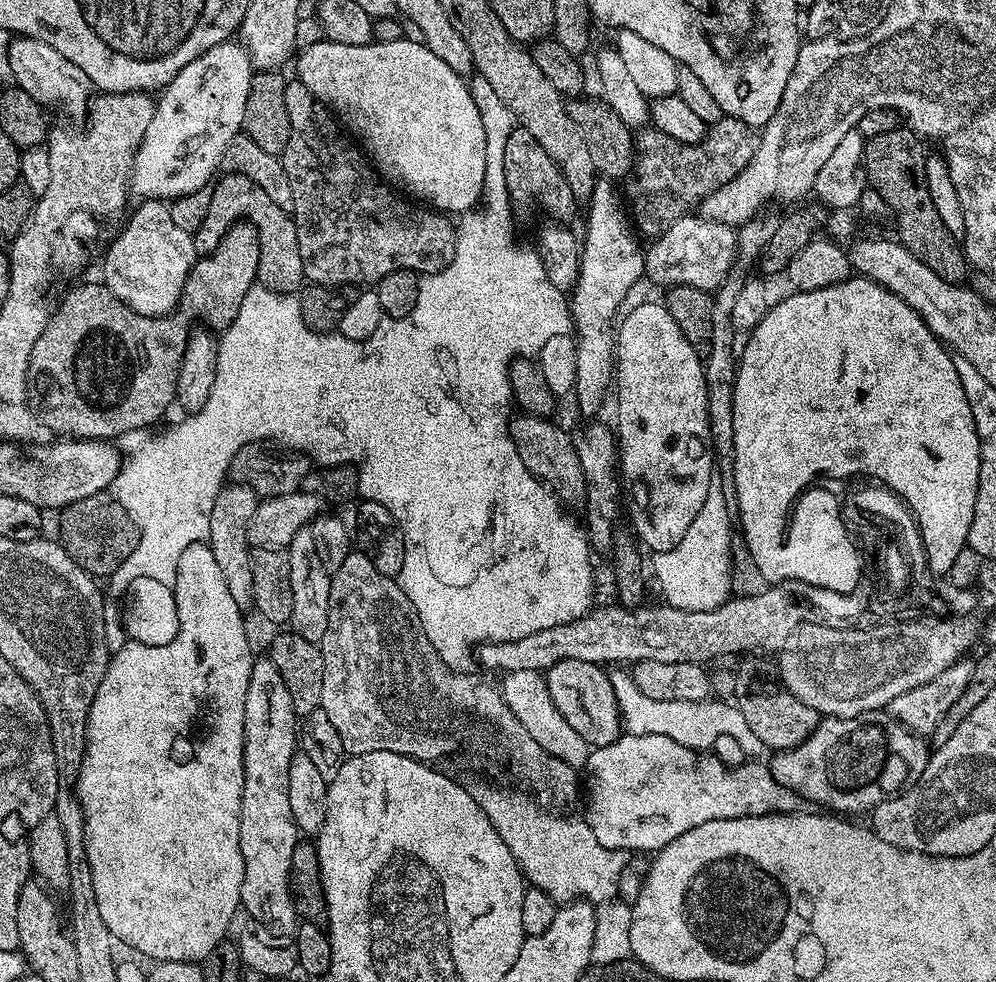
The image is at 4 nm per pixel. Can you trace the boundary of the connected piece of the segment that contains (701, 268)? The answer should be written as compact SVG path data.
M695 214L681 216L662 235L655 237L645 251L645 275L664 288L692 285L695 289L715 291L724 283L736 259L737 229L708 217Z

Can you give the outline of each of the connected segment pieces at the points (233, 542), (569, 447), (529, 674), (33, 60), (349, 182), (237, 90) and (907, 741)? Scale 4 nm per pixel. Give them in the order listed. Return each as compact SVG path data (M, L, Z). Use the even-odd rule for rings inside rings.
M232 482L221 488L218 498L214 498L214 510L210 510L210 534L206 543L212 549L214 559L218 561L218 567L222 569L222 578L226 578L226 587L230 589L234 602L238 602L238 606L242 610L253 607L253 549L248 542L248 527L250 518L254 518L257 503L258 497L251 488Z
M516 415L511 417L508 433L512 435L514 446L518 450L518 458L522 458L522 466L526 466L526 470L530 470L532 476L551 489L557 500L568 506L583 505L586 482L578 450L572 441L573 433L559 428L554 422L555 419L547 416Z
M514 670L503 673L502 679L504 681L498 684L500 697L504 699L508 709L516 715L518 722L526 726L526 734L530 734L530 738L534 738L534 742L538 742L538 746L542 746L546 754L554 754L554 758L560 758L572 768L583 769L588 763L589 746L582 738L582 734L578 734L578 730L574 730L574 726L570 726L570 722L566 722L566 718L558 714L548 693L545 673L534 670Z
M17 35L8 47L8 60L15 87L26 90L26 94L41 106L61 104L68 116L83 117L87 113L94 96L92 83L78 66L74 66L74 62L70 62L70 58L62 58L54 46L46 46L46 42L33 36Z
M299 78L289 79L285 83L284 93L286 115L290 117L290 142L286 142L282 163L286 178L290 178L290 215L296 222L298 250L302 254L305 281L313 280L324 288L340 288L343 284L374 286L386 278L386 274L394 274L398 270L431 274L450 266L456 249L456 228L453 221L451 224L448 221L451 219L435 207L421 206L411 199L408 201L395 196L366 159L365 153L342 131L337 117L314 94L310 94L310 90L306 90Z
M225 42L214 46L206 50L206 54L194 58L190 66L182 66L180 73L159 93L154 118L150 118L150 126L146 126L146 134L132 163L130 192L133 197L140 196L136 198L141 201L171 202L178 196L194 194L199 188L208 188L210 181L217 175L216 167L221 167L226 146L230 146L234 137L241 135L246 114L246 98L250 94L250 82L254 75L243 43L232 43Z
M863 712L857 716L826 716L798 746L775 753L770 760L772 773L782 784L800 793L801 797L825 804L825 809L836 814L864 812L877 808L883 800L891 800L909 782L918 779L926 770L930 755L925 737L916 735L896 721L891 712Z

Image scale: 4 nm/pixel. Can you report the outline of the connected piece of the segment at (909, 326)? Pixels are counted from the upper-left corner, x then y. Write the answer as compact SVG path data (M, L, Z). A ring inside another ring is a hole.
M852 274L848 279L837 282L837 284L828 285L822 289L810 290L809 292L793 291L793 296L788 296L785 300L780 300L769 307L768 312L761 318L752 329L750 329L749 341L745 353L738 360L736 370L736 385L734 386L734 484L736 486L736 507L735 511L740 512L740 522L738 518L738 528L744 531L744 544L748 547L748 556L752 559L753 569L759 572L776 572L776 556L768 556L768 564L764 564L766 560L766 552L768 552L768 536L766 536L766 520L768 520L768 512L770 512L770 502L772 502L772 494L776 494L776 490L784 490L786 498L792 498L792 492L798 491L800 484L806 483L808 476L816 476L818 470L830 470L833 474L846 474L850 470L870 470L875 475L883 475L898 486L899 492L904 492L907 500L912 500L912 508L918 509L920 515L920 524L926 525L926 538L922 543L922 556L925 561L932 560L927 563L928 568L932 572L936 572L941 568L942 573L948 574L951 566L954 565L956 552L966 547L968 543L968 535L970 534L970 522L974 522L974 502L978 498L978 470L980 469L980 443L978 442L978 430L974 430L974 414L970 414L970 402L966 402L966 390L962 390L962 378L958 378L958 370L953 353L949 351L946 344L939 337L935 336L930 330L930 326L921 316L914 311L906 302L902 302L902 298L898 298L889 288L882 287L878 282L869 280L867 276Z

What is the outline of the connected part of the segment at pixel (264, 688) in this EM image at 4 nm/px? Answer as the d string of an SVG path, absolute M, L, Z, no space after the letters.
M257 657L252 664L250 685L246 692L246 718L244 719L244 785L242 810L238 822L238 842L244 859L244 877L240 891L240 908L248 911L251 919L277 933L291 933L297 927L296 901L292 899L292 886L288 879L292 873L294 846L298 842L298 829L289 805L290 760L298 751L298 717L291 702L290 690L278 673L271 657Z

